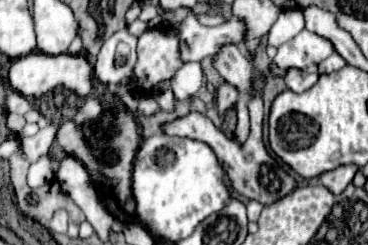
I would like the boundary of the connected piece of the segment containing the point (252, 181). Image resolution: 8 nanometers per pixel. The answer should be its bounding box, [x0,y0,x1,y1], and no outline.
[160,71,296,205]

